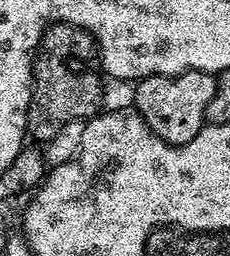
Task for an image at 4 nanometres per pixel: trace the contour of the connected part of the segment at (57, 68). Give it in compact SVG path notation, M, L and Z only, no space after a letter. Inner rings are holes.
M43 35L35 53L32 67L32 87L29 106L26 109L27 135L37 143L47 144L60 128L69 121L88 120L103 107L103 81L88 72L74 72L68 61L68 52L61 44L53 46L50 36Z

